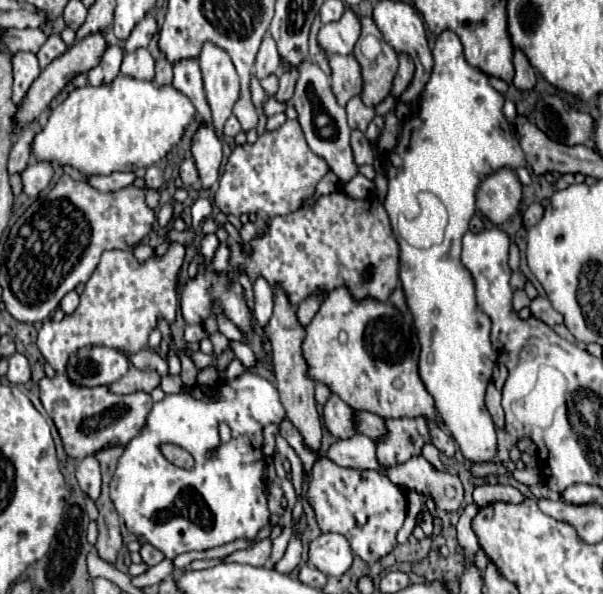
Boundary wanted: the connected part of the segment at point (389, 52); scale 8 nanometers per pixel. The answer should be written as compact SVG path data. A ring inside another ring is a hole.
M384 40L380 42L382 42L382 52L374 60L364 58L364 54L360 52L360 46L354 48L354 56L362 66L362 78L364 78L364 88L360 98L364 100L366 106L378 106L390 94L392 80L398 70L396 50Z

